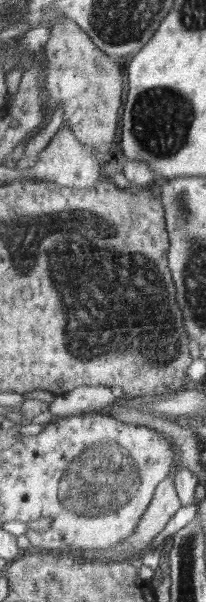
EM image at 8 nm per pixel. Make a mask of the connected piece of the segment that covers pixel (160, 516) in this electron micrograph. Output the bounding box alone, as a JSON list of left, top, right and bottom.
[90,473,182,561]

